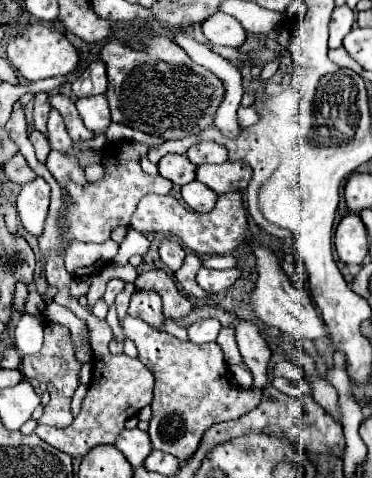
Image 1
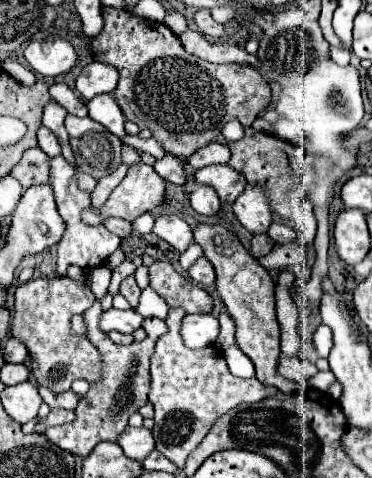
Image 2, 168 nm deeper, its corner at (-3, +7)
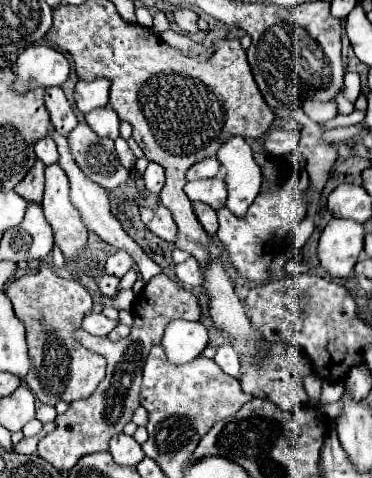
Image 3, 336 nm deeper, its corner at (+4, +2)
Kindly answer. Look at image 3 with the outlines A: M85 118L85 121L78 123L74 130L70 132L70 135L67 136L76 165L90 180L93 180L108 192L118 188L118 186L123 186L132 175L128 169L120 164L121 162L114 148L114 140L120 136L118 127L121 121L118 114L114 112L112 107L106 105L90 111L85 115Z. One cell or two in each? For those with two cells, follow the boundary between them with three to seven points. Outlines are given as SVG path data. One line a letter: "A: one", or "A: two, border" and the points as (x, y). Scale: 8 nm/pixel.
A: two, border (85, 120), (87, 125), (97, 135), (102, 138), (109, 137), (113, 140)

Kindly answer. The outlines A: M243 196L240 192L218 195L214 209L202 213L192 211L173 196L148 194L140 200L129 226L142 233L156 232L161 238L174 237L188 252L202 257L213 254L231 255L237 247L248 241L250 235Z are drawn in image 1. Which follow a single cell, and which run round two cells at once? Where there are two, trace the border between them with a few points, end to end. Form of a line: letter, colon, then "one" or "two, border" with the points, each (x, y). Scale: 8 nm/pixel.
A: one

